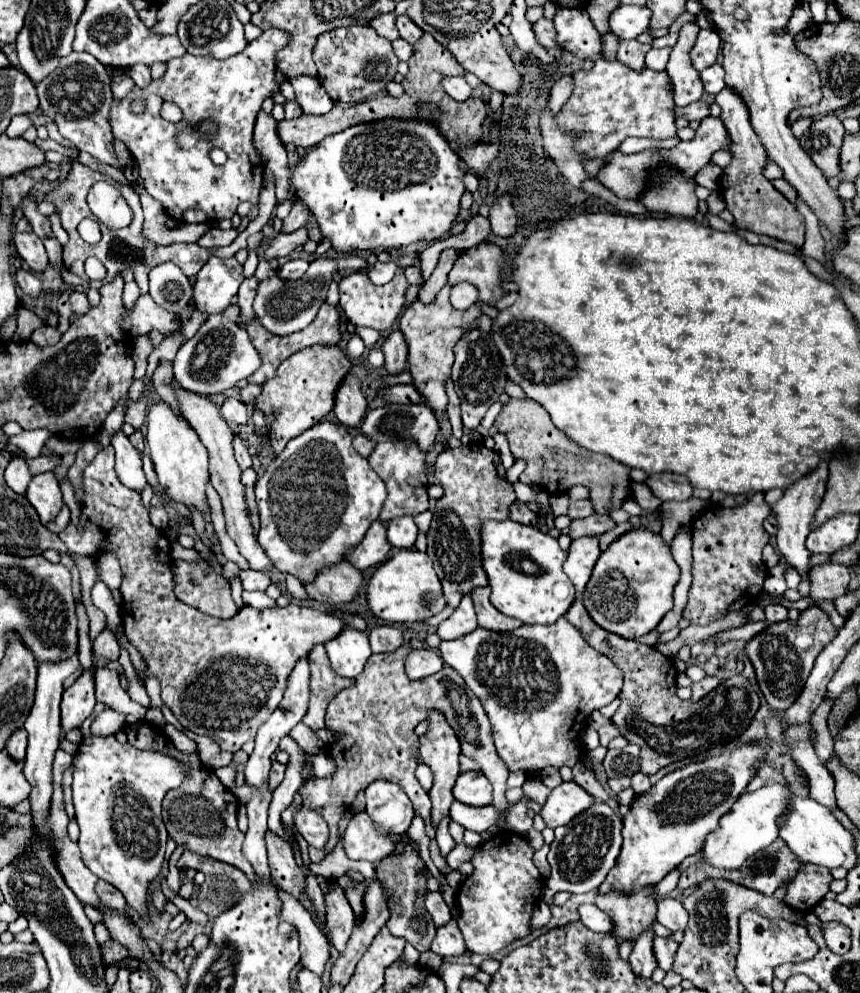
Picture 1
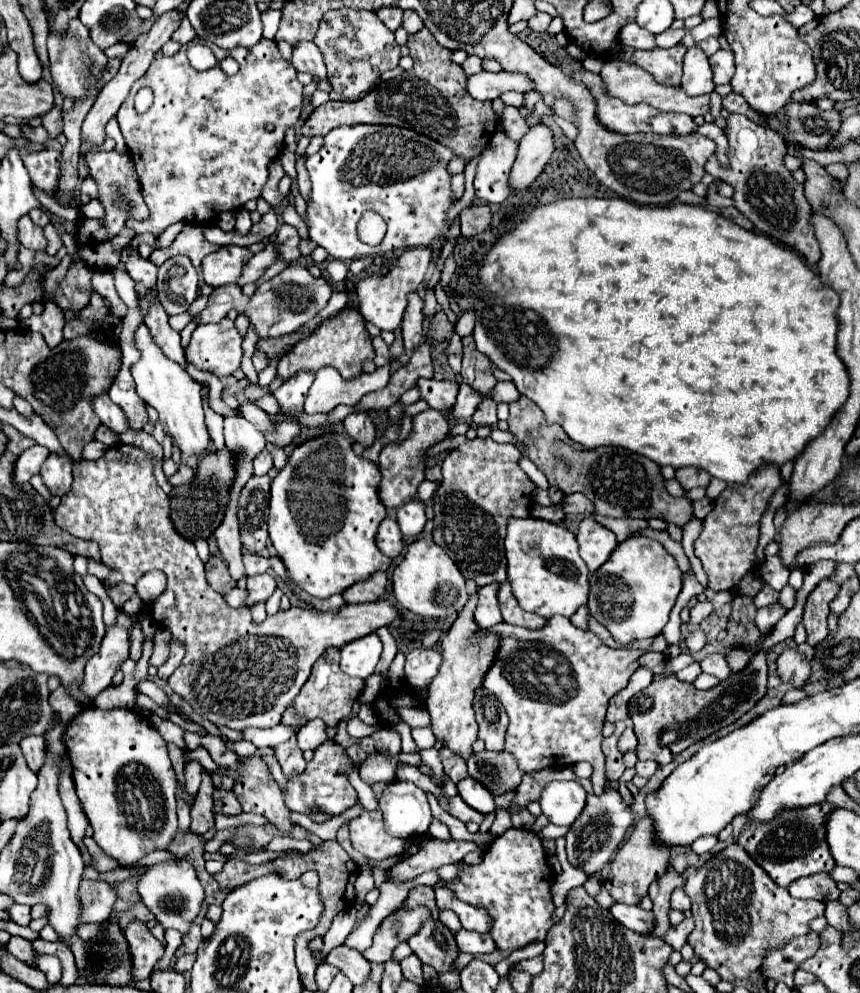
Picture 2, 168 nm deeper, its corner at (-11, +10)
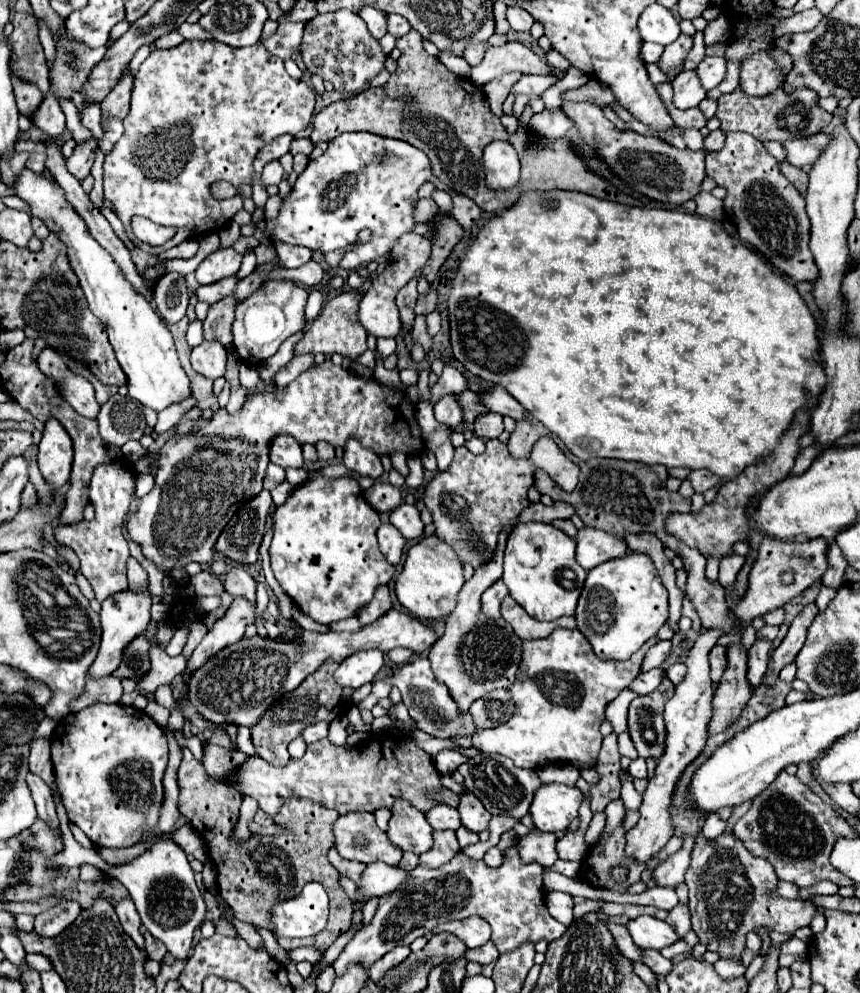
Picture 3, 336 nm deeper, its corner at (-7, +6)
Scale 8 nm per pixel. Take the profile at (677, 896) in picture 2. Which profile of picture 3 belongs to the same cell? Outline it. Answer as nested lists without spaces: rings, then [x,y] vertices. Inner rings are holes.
[[[652,888],[652,890],[646,890],[642,894],[620,894],[620,892],[608,892],[604,896],[606,900],[610,902],[632,902],[632,904],[650,904],[650,906],[656,906],[656,908],[664,908],[664,910],[672,910],[676,904],[678,904],[678,896],[672,888]]]

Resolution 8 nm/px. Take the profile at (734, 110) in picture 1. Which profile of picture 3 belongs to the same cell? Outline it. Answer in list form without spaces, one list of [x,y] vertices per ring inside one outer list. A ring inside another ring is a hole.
[[[724,132],[726,144],[720,152],[706,154],[706,176],[716,180],[716,184],[728,190],[724,198],[726,214],[736,222],[738,234],[742,242],[754,246],[760,254],[768,258],[768,262],[794,280],[812,280],[816,278],[816,264],[812,262],[812,252],[808,250],[808,216],[804,210],[804,196],[784,178],[780,172],[780,162],[768,154],[766,146],[748,132]]]

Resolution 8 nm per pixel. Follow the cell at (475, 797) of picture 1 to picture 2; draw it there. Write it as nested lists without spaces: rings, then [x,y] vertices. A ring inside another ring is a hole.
[[[464,778],[458,782],[458,792],[460,792],[462,800],[470,808],[478,810],[480,814],[494,812],[494,796],[484,786],[480,786],[480,782],[476,782],[472,778]]]

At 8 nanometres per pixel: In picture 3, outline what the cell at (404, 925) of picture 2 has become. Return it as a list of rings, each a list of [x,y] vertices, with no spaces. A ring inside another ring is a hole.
[[[512,846],[512,852],[498,868],[490,868],[484,862],[476,866],[476,860],[470,860],[462,852],[458,852],[446,866],[436,870],[416,866],[410,872],[410,880],[406,884],[380,898],[378,912],[370,926],[354,934],[332,968],[338,976],[342,976],[350,964],[364,966],[368,970],[380,956],[388,954],[396,946],[410,946],[418,936],[424,936],[440,922],[460,920],[472,914],[488,920],[492,926],[492,942],[500,954],[512,952],[526,942],[552,942],[564,934],[566,926],[548,914],[542,892],[542,870],[544,868],[538,862],[522,864],[518,846]]]

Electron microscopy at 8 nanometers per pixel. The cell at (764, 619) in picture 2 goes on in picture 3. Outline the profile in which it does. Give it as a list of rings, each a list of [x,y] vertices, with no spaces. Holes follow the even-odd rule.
[[[756,638],[748,652],[748,680],[752,688],[758,688],[762,682],[762,676],[768,668],[768,658],[772,652],[772,642],[764,638]]]

